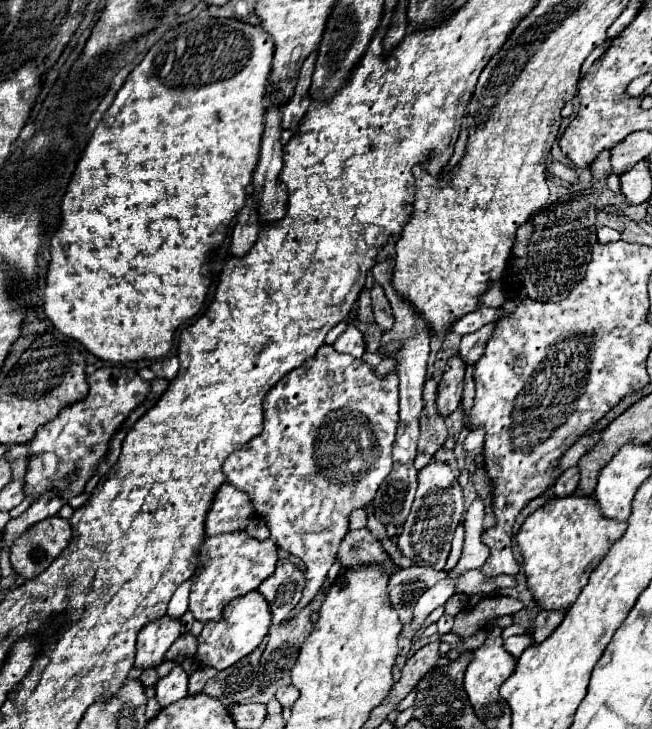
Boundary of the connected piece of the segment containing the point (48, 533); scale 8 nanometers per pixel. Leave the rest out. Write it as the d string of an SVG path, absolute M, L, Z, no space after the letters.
M49 516L29 526L9 548L9 562L13 570L25 580L41 574L67 546L69 536L69 522L61 516Z

